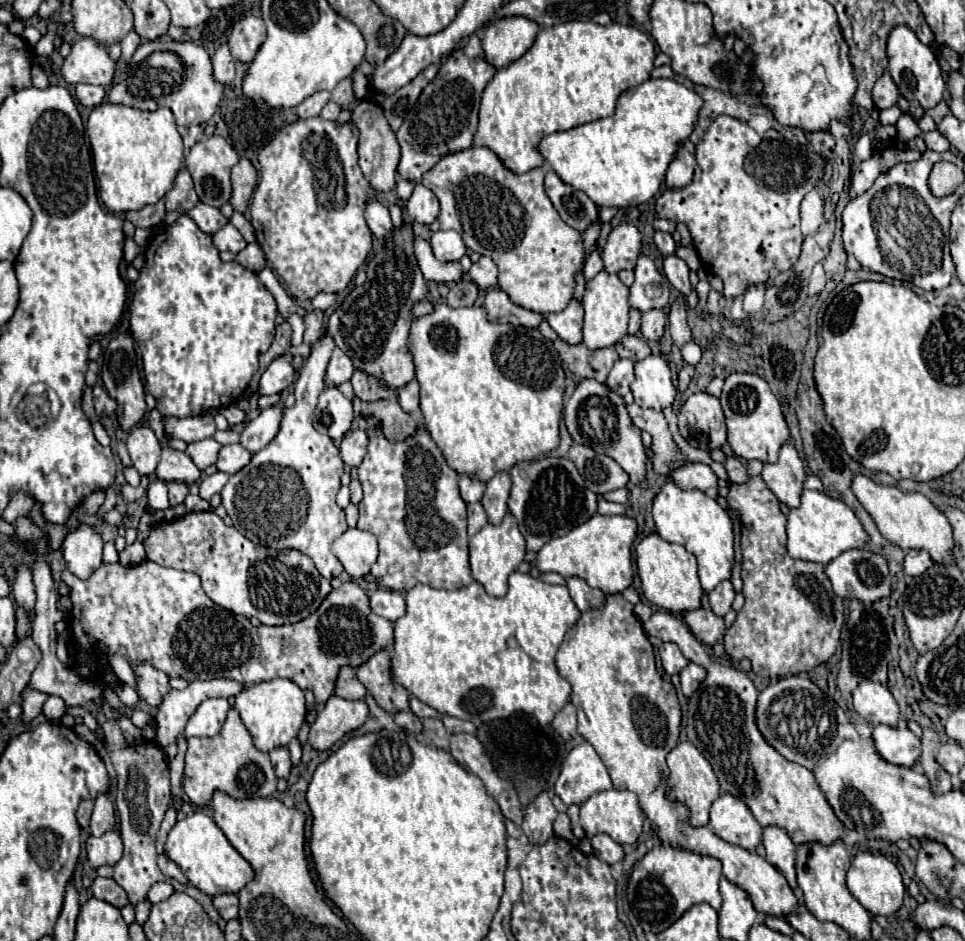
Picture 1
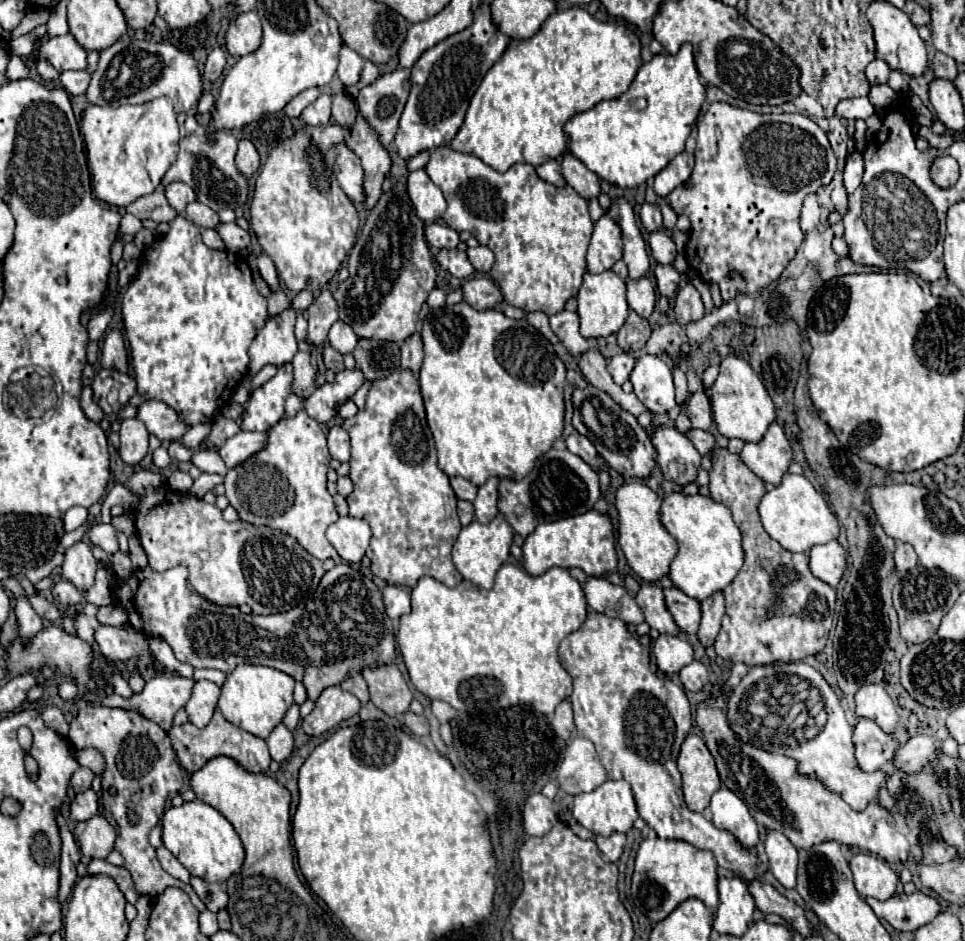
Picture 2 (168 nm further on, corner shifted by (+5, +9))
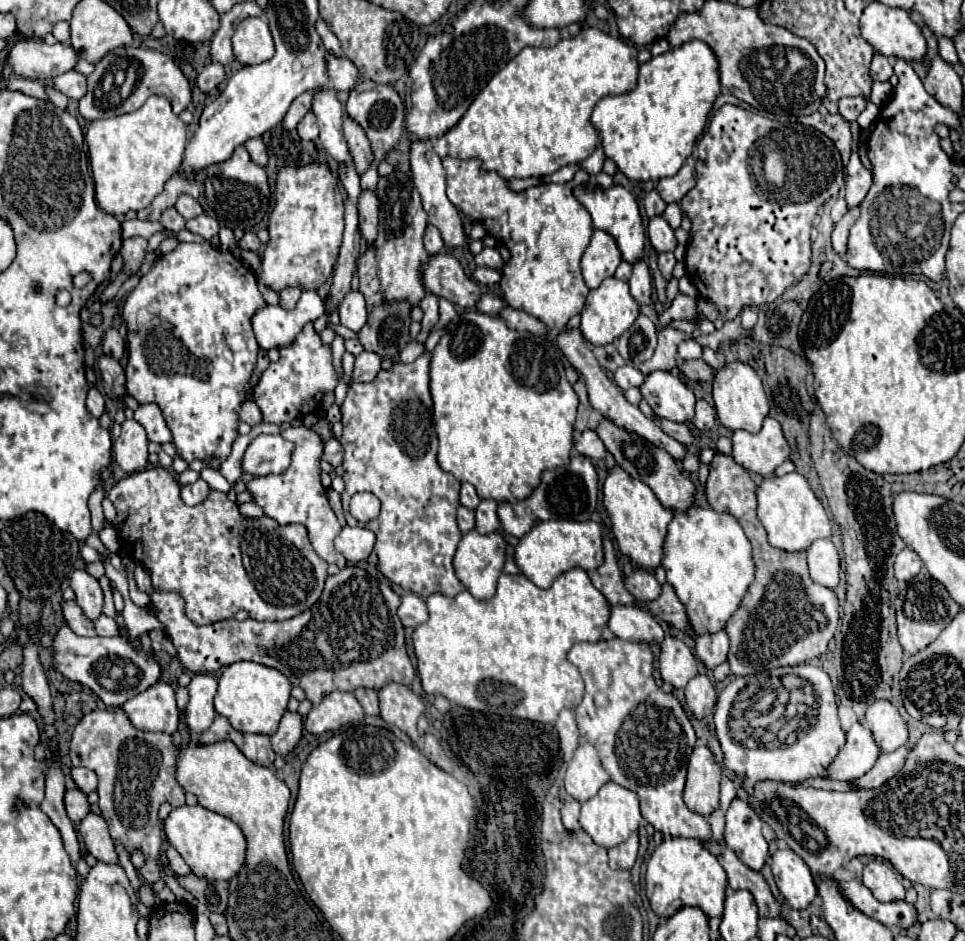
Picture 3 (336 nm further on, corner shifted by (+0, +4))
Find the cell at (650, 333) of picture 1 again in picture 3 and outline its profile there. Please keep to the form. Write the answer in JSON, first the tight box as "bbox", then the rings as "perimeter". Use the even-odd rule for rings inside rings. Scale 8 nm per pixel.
{"bbox":[629,261,653,305],"perimeter":[[[637,261],[633,265],[633,275],[629,279],[631,295],[639,305],[651,305],[653,303],[653,283],[651,283],[651,273],[645,261]]]}

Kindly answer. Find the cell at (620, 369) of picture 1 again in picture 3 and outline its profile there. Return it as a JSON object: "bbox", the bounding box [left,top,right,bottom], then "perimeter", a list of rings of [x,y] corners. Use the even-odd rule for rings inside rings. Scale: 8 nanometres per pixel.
{"bbox":[615,365,643,391],"perimeter":[[[623,365],[623,367],[619,367],[617,371],[615,371],[615,383],[623,389],[623,391],[627,391],[629,387],[633,387],[633,385],[641,385],[643,383],[643,373],[639,371],[639,369],[635,369],[633,365]]]}

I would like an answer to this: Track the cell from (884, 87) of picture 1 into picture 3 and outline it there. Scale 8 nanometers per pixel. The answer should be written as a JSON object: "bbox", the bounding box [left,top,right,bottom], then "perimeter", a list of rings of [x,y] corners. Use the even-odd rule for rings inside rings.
{"bbox":[871,53,893,81],"perimeter":[[[875,53],[873,61],[871,61],[871,79],[873,81],[889,81],[891,75],[893,75],[891,61],[887,57]]]}

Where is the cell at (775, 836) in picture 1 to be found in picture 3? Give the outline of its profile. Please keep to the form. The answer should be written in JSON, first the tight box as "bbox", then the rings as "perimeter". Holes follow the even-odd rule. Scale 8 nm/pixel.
{"bbox":[771,847,817,909],"perimeter":[[[787,847],[777,849],[771,857],[771,869],[781,895],[791,907],[805,909],[815,899],[817,889],[813,875],[797,853]]]}

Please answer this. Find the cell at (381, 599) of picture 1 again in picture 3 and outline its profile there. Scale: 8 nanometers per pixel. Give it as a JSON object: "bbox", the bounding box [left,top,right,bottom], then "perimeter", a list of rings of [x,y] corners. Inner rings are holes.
{"bbox":[397,593,427,629],"perimeter":[[[405,593],[405,595],[401,595],[401,605],[397,609],[397,615],[405,629],[415,629],[423,621],[427,621],[425,601],[415,593]]]}

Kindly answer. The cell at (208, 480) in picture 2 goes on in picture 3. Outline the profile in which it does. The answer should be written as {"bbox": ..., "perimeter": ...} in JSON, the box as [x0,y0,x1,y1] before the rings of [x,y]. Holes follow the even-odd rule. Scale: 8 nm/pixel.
{"bbox":[201,467,231,493],"perimeter":[[[205,467],[205,469],[201,471],[201,479],[207,481],[207,485],[209,485],[213,491],[229,493],[229,489],[231,489],[229,481],[227,481],[223,475],[219,475],[215,469],[211,469],[211,467]]]}

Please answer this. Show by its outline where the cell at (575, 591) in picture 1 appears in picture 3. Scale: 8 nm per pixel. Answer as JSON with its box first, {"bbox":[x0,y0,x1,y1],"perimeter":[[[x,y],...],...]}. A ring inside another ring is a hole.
{"bbox":[607,605,663,643],"perimeter":[[[611,605],[607,625],[619,639],[643,643],[659,643],[663,639],[663,629],[655,617],[637,605]]]}

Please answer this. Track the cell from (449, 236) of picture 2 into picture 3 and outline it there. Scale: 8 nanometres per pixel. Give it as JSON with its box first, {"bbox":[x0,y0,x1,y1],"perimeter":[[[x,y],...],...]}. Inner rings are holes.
{"bbox":[425,225,445,255],"perimeter":[[[429,225],[427,231],[425,231],[425,249],[427,249],[431,255],[437,255],[437,253],[441,253],[443,247],[445,247],[445,245],[443,245],[441,233],[439,233],[433,225]]]}

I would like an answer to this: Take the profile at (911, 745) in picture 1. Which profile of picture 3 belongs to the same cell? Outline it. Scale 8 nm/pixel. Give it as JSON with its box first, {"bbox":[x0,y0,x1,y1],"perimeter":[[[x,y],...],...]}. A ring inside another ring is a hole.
{"bbox":[831,723,881,781],"perimeter":[[[855,723],[847,731],[847,743],[839,751],[839,757],[831,763],[831,779],[839,781],[855,781],[863,777],[875,765],[877,757],[881,755],[879,745],[873,739],[873,733]]]}

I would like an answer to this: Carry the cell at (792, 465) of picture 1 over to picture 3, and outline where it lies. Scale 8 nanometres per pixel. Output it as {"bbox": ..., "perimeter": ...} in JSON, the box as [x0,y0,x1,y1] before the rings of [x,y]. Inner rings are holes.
{"bbox":[733,417,789,475],"perimeter":[[[767,417],[759,433],[735,431],[733,433],[733,459],[747,471],[757,475],[773,475],[775,469],[789,459],[789,445],[783,437],[779,421]]]}

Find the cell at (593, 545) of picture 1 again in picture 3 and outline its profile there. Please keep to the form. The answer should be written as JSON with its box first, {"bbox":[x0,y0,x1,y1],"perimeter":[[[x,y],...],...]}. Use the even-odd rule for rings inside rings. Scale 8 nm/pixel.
{"bbox":[515,521,603,589],"perimeter":[[[543,521],[537,523],[515,547],[515,561],[521,573],[533,581],[539,589],[547,589],[561,573],[581,567],[583,571],[595,571],[603,565],[601,527],[595,521]]]}

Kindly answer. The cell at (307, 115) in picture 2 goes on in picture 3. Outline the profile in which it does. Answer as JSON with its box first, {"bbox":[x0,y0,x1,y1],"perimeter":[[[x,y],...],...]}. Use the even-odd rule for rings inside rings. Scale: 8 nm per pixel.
{"bbox":[299,111,319,141],"perimeter":[[[309,111],[301,123],[299,123],[299,137],[301,139],[307,139],[307,141],[313,141],[319,137],[319,123],[317,123],[317,117],[313,111]]]}

